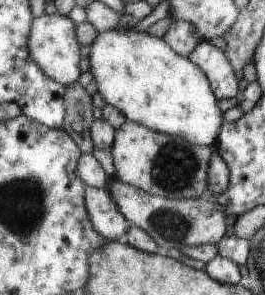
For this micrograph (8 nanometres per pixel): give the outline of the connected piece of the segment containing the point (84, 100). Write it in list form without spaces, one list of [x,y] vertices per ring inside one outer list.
[[[81,83],[65,85],[65,119],[62,128],[66,130],[80,146],[81,153],[91,153],[94,145],[90,136],[91,124],[94,122],[92,95],[89,95]]]

